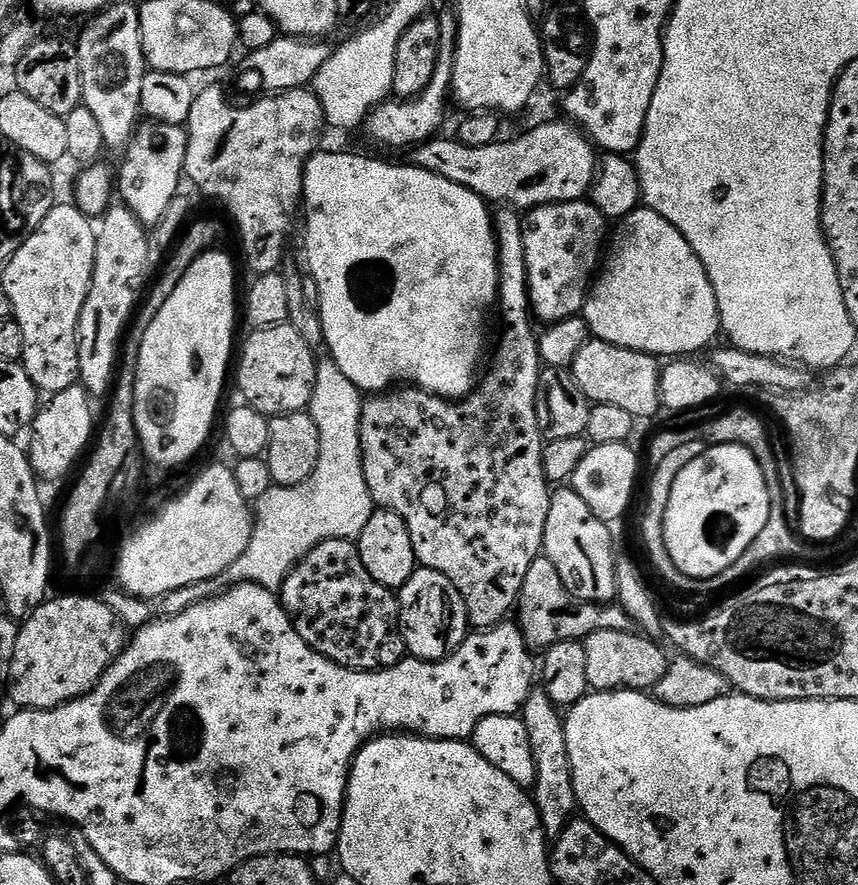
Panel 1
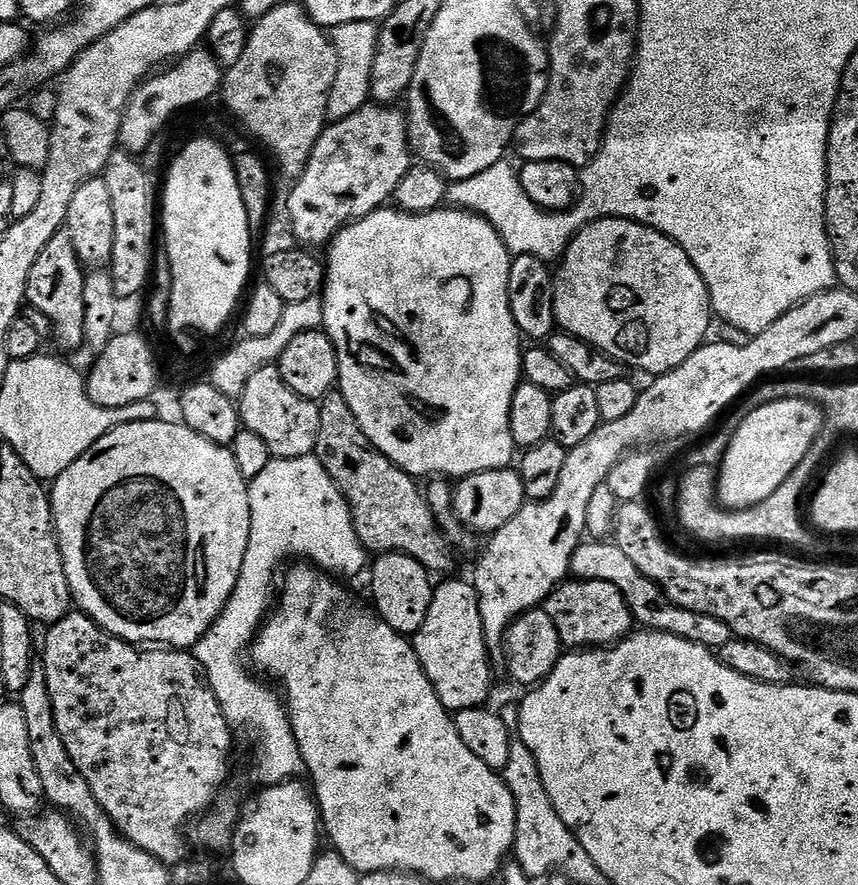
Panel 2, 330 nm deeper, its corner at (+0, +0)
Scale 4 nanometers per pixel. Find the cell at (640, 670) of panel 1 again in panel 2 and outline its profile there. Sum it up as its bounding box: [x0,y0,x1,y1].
[542,578,634,650]

